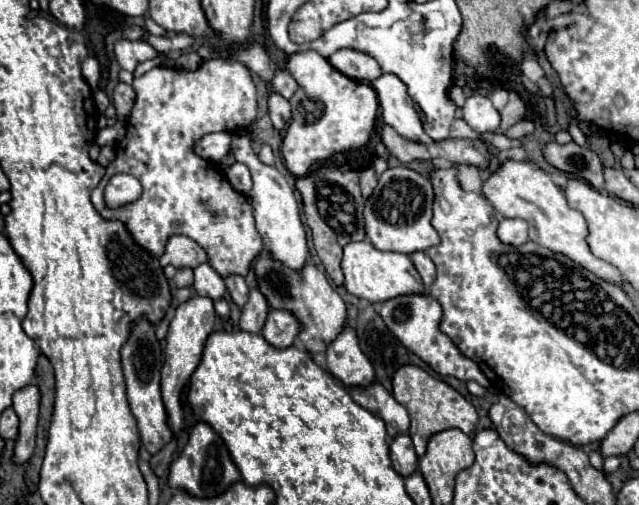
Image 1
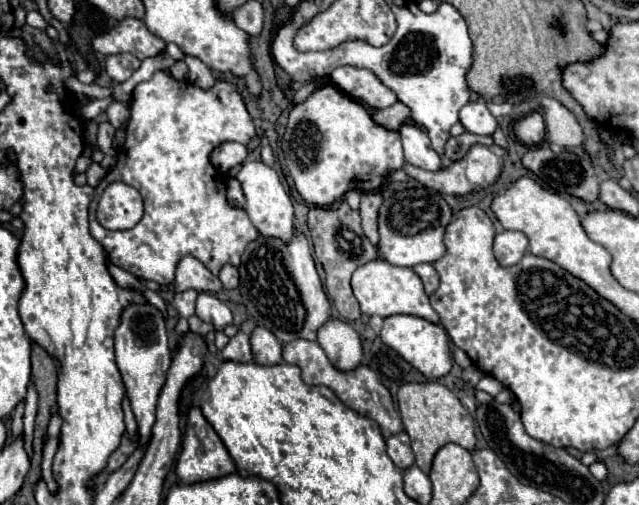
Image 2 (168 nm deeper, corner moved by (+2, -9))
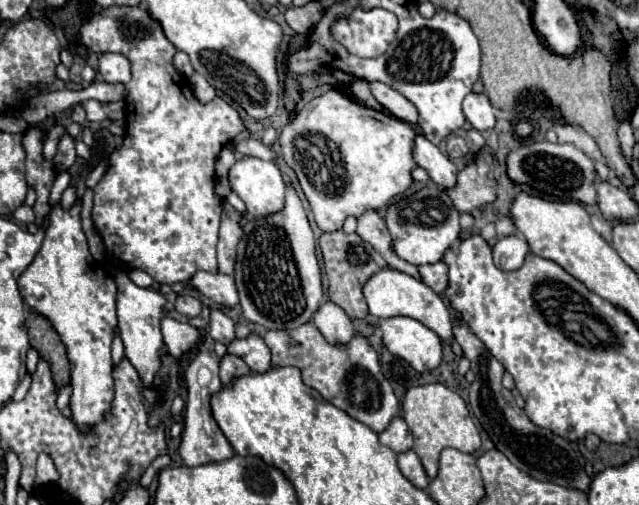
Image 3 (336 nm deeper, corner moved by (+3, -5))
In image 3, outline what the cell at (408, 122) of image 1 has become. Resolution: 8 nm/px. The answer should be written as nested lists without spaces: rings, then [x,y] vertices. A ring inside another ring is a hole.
[[[418,134],[414,138],[412,144],[412,158],[414,162],[424,168],[430,176],[430,180],[438,186],[438,188],[448,188],[456,184],[456,172],[458,168],[448,160],[448,156],[444,156],[438,146],[434,146],[432,142],[428,142],[422,134]]]

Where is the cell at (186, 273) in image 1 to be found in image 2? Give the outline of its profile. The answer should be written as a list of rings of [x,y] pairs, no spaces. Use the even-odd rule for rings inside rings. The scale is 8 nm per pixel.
[[[189,290],[189,292],[179,292],[175,294],[175,300],[173,300],[173,306],[177,308],[177,312],[183,316],[183,318],[189,318],[195,314],[195,300],[197,300],[197,292]]]

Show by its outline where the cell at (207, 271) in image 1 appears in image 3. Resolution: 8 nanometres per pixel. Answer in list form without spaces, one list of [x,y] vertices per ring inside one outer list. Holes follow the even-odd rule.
[[[210,306],[210,334],[214,340],[230,344],[234,340],[234,320],[228,318],[222,308]]]

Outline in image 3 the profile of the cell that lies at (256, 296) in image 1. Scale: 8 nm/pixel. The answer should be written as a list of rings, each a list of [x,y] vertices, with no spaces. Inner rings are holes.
[[[234,354],[222,356],[222,360],[220,360],[220,380],[222,380],[222,384],[228,384],[234,376],[248,374],[248,372],[250,372],[250,368],[240,356],[234,356]]]

